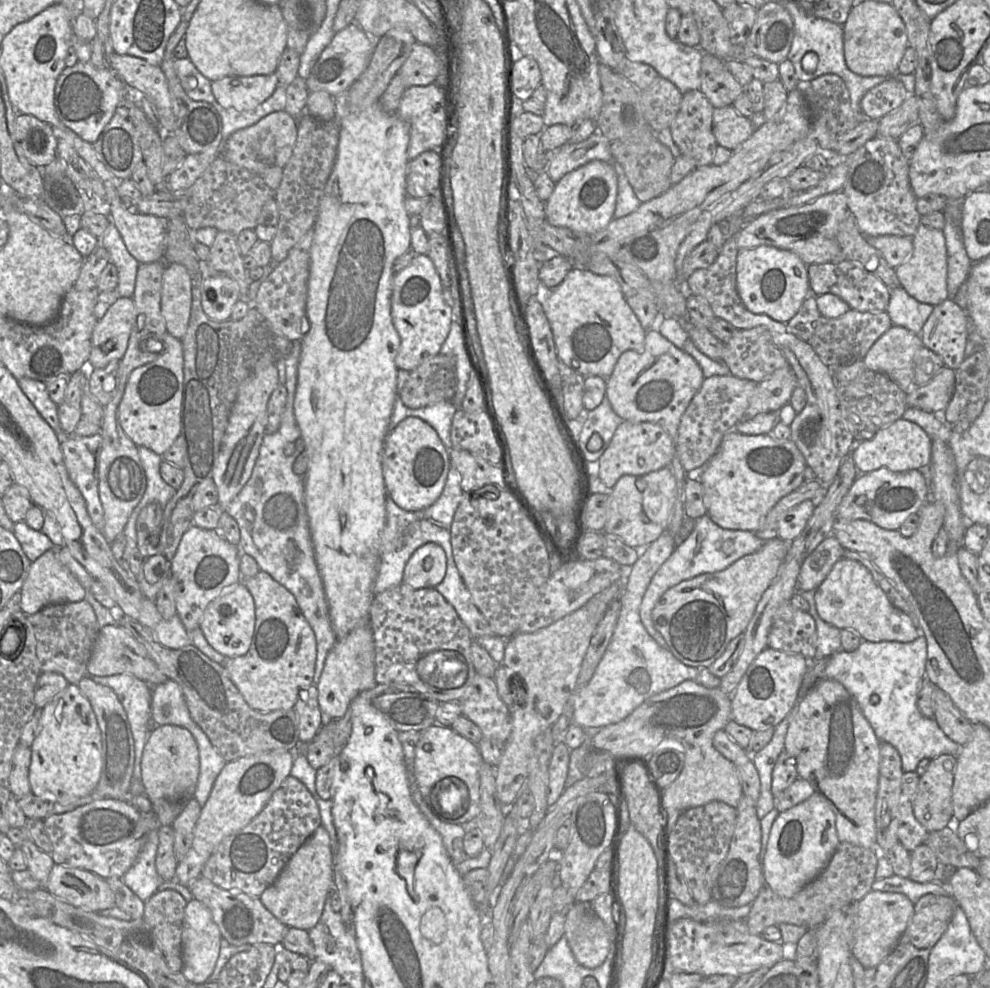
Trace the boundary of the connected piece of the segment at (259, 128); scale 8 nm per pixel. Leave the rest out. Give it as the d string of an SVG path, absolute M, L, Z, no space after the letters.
M285 110L272 112L257 123L234 132L222 145L218 155L262 177L265 170L274 166L283 168L287 164L297 139L297 122Z

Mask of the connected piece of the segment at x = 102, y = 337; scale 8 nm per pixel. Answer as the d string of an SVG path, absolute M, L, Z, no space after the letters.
M119 297L110 305L92 331L87 361L89 369L104 368L111 361L122 359L135 319L134 302L131 298Z

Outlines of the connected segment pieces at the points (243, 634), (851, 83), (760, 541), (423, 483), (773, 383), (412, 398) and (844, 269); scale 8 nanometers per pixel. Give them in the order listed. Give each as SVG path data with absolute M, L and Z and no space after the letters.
M242 582L233 585L208 604L199 625L209 645L227 658L247 653L255 626L255 604L251 593Z
M796 1L779 3L782 3L787 9L794 24L794 37L787 58L792 62L795 68L798 81L801 84L807 84L821 75L836 74L844 80L848 88L853 110L862 112L860 104L863 96L871 88L885 81L887 77L861 76L848 68L844 56L843 25L806 14L801 10Z
M707 515L694 520L690 535L678 545L671 556L661 565L652 577L640 605L640 619L647 633L663 648L665 641L657 632L652 622L652 611L661 596L671 587L682 581L705 573L714 573L759 550L766 540L755 533L743 530L727 530L715 524Z
M417 417L402 420L388 432L384 443L382 465L387 496L406 511L431 506L441 495L451 468L448 451L427 422Z
M791 368L775 370L757 384L742 420L752 419L760 413L778 412L782 406L789 404L796 385L797 379Z
M439 352L410 372L400 396L411 409L448 402L456 393L457 382L455 357Z
M850 260L824 264L809 264L807 266L810 292L815 295L832 293L846 302L851 309L859 312L884 312L890 300L890 288L864 269Z

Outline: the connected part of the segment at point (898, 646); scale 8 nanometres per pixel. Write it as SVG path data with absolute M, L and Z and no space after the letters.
M813 592L800 593L808 601L810 608L807 612L813 617L816 624L817 641L814 659L829 659L823 678L840 682L857 699L864 716L871 724L880 742L888 742L898 750L903 771L916 771L922 759L933 759L942 754L957 757L962 745L951 740L935 719L923 716L917 706L918 691L926 677L927 641L925 637L922 635L914 641L905 643L863 641L856 650L845 651L841 646L840 629L823 621L817 614Z

